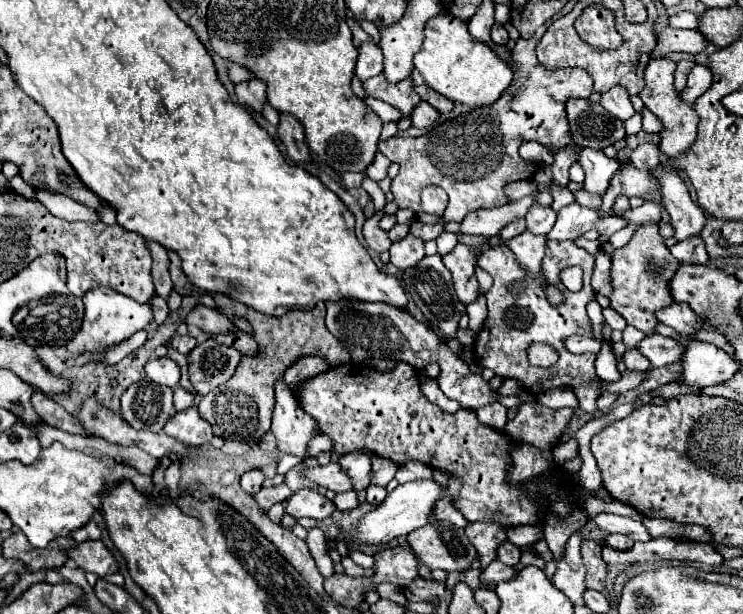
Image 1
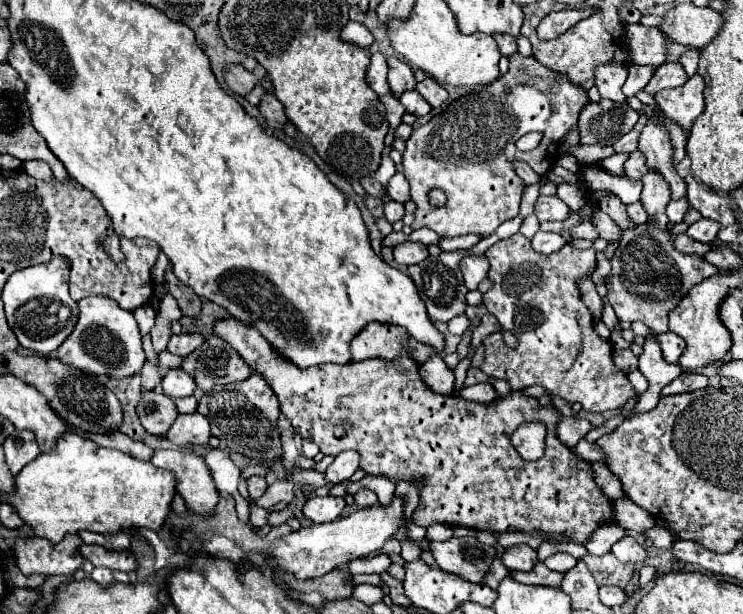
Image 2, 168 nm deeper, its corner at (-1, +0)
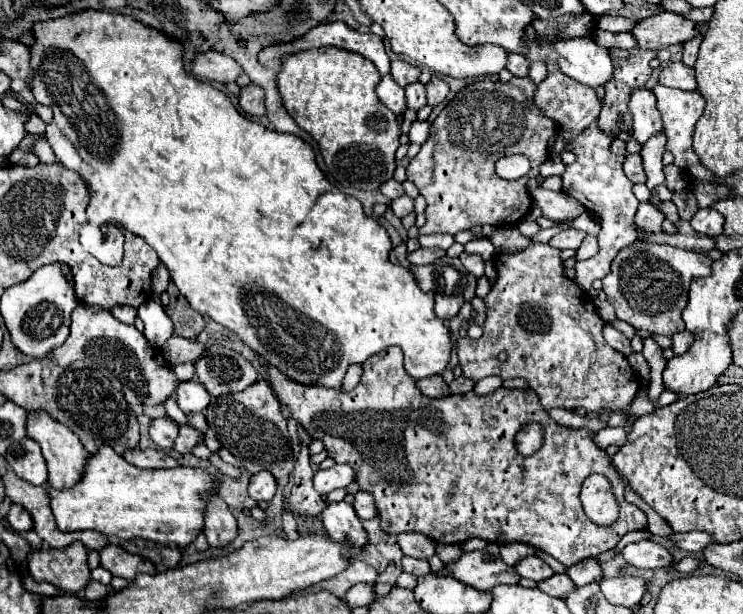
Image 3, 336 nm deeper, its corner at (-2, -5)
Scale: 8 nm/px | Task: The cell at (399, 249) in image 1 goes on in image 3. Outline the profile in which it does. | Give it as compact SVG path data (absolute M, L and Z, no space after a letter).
M420 247L418 251L408 253L408 261L412 265L430 265L430 263L434 263L436 259L440 259L444 255L446 255L444 249L424 249L424 247Z

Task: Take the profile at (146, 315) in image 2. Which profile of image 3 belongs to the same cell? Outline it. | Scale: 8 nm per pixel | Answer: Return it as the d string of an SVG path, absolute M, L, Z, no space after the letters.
M118 305L118 309L110 309L110 313L116 317L116 319L120 319L120 321L124 321L124 323L134 323L134 319L136 319L136 309L130 309L130 307L122 307L122 305Z

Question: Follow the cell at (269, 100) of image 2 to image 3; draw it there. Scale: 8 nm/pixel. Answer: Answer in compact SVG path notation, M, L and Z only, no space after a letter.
M248 83L246 87L240 87L238 103L240 103L240 107L246 115L266 115L262 87L258 87L254 83Z

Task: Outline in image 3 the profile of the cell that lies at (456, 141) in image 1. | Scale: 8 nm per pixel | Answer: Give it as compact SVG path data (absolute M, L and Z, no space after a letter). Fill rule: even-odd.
M512 77L510 83L494 83L494 91L490 87L490 79L480 79L476 83L466 85L464 89L454 95L454 99L442 109L442 113L432 123L432 139L436 141L434 147L434 175L428 185L424 181L414 181L420 189L420 195L428 201L426 207L426 225L420 233L458 233L472 229L474 225L500 225L500 223L518 223L524 215L530 213L532 197L526 188L529 179L540 175L540 165L548 159L548 139L556 133L556 123L542 113L538 113L532 105L534 97L534 83L524 77ZM512 153L522 153L530 159L532 169L528 175L508 181L496 175L494 163Z

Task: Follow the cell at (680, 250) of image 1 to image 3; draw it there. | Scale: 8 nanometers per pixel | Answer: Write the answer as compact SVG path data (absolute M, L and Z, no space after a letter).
M712 207L698 209L690 223L696 229L696 233L706 235L706 237L716 237L724 229L724 217L716 209L712 209Z

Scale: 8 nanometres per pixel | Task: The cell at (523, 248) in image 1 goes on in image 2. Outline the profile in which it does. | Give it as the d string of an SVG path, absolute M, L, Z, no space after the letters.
M539 230L533 238L531 238L531 246L535 252L541 254L551 254L555 250L559 250L563 244L567 244L567 238L561 234L553 234L553 232L543 232Z

